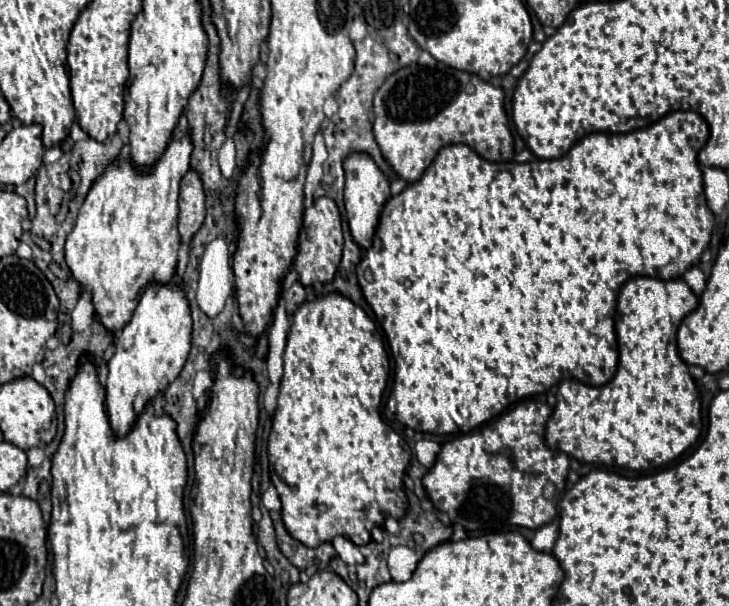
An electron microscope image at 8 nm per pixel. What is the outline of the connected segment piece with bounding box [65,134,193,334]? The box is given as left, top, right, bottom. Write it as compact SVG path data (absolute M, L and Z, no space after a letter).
M187 134L181 140L171 140L169 148L157 160L149 174L137 174L135 166L127 160L121 168L111 164L107 172L91 186L81 210L79 218L67 236L65 242L65 262L77 278L77 284L83 290L91 290L91 302L95 306L95 316L101 318L101 324L109 334L119 334L141 298L141 294L151 286L159 284L165 286L175 276L177 254L179 254L179 232L177 232L177 196L179 196L179 182L189 172L189 156L193 144Z

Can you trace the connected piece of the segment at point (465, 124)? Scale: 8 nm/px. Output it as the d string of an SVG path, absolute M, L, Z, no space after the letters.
M409 64L397 70L377 90L375 100L373 100L373 112L375 112L373 130L375 130L377 144L385 160L407 182L419 180L421 174L427 170L427 166L433 162L439 148L447 144L457 144L457 142L467 144L471 150L475 150L481 158L489 162L509 162L513 160L513 154L515 154L513 134L511 134L509 118L505 112L503 90L491 86L489 82L483 82L477 74L461 72L445 64L437 64L435 68L423 68L419 64Z

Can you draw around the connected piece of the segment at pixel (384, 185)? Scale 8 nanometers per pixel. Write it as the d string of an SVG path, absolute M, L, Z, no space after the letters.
M353 154L353 158L345 162L345 210L351 234L359 246L363 248L371 246L371 238L379 224L379 214L389 196L391 196L389 180L369 154Z

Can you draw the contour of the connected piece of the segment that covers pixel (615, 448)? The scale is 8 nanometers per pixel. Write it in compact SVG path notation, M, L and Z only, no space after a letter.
M633 276L619 292L615 332L619 340L619 368L605 386L587 386L579 380L563 380L557 392L557 406L547 422L545 444L573 458L591 464L649 470L665 466L693 446L701 434L701 398L687 364L677 350L677 328L697 308L699 298L683 278L659 280Z

